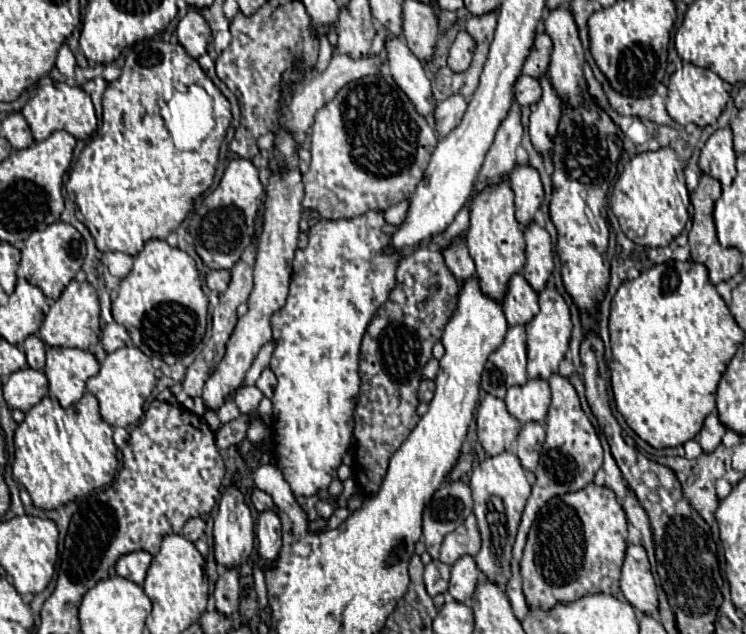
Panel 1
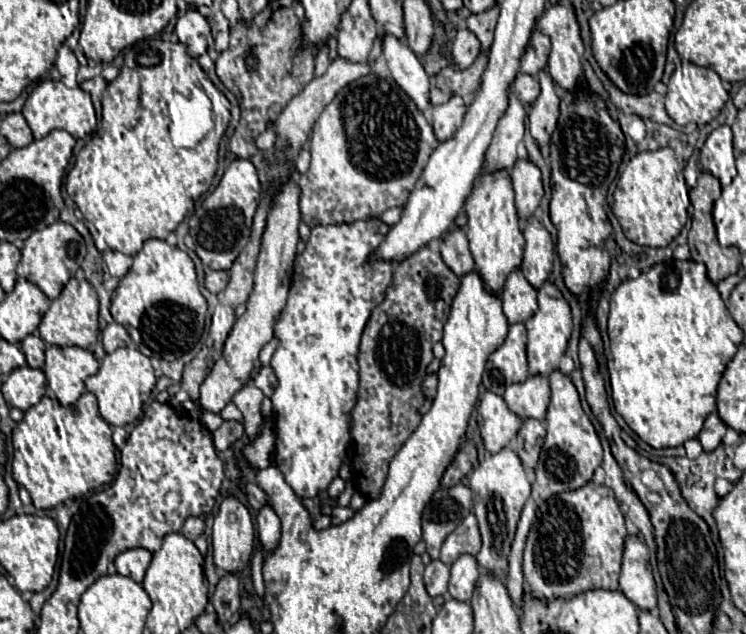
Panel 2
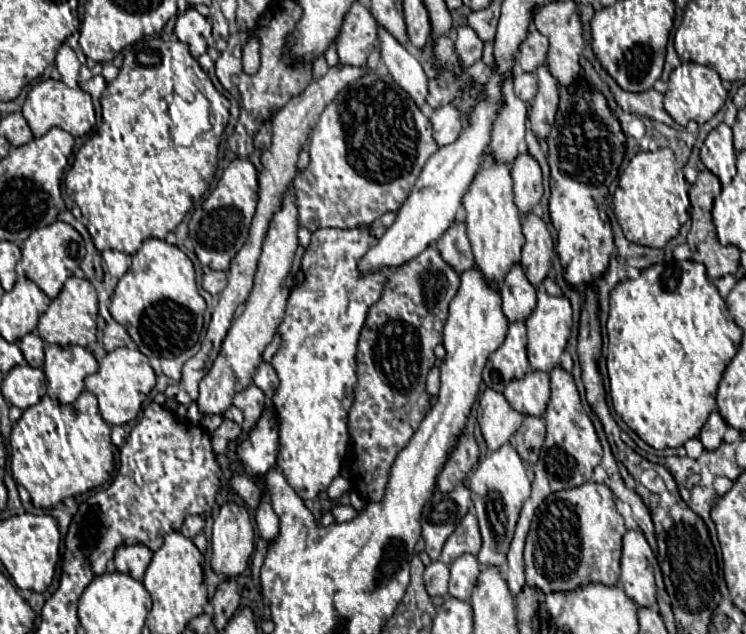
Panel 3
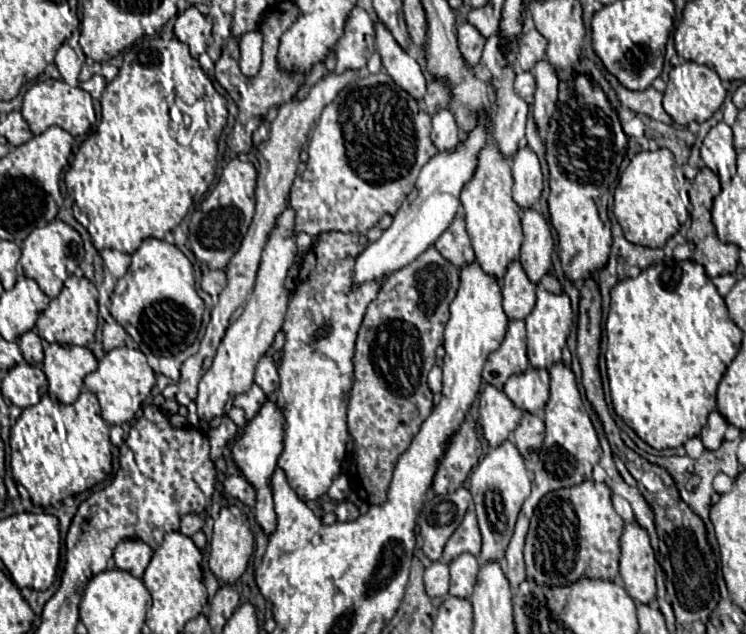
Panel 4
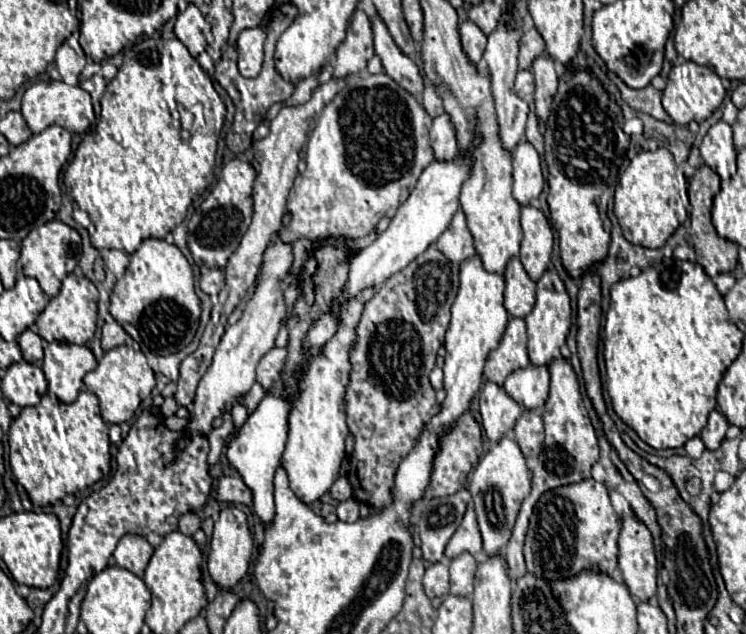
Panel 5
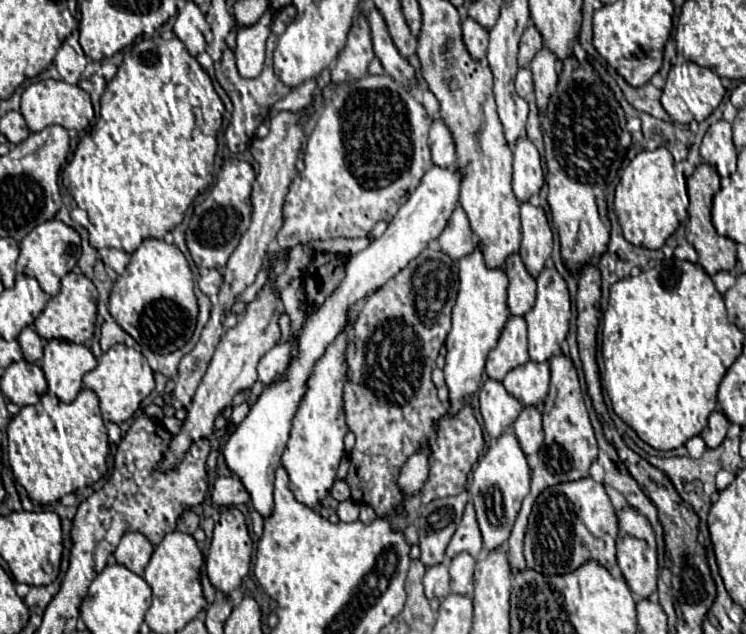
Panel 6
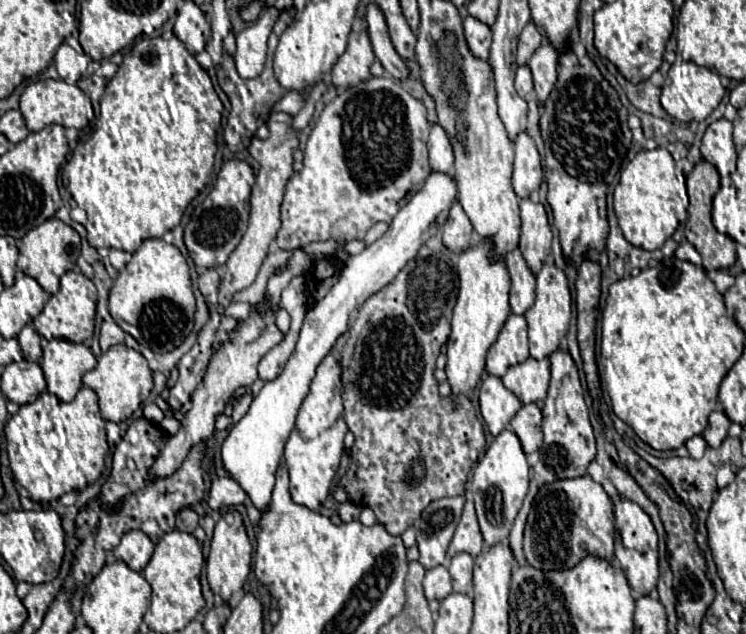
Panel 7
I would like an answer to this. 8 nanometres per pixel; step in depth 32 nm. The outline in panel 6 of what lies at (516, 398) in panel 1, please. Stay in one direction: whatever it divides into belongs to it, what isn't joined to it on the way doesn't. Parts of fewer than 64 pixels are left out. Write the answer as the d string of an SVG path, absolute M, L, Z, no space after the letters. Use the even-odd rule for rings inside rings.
M528 360L526 364L512 368L502 384L522 406L540 406L548 394L550 366L548 362Z

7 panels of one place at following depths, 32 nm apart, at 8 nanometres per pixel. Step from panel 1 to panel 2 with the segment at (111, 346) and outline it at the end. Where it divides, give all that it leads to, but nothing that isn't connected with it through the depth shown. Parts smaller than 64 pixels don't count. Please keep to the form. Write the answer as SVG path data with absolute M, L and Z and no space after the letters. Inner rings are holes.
M112 322L112 324L108 324L106 328L104 328L104 332L102 332L102 342L104 342L104 350L106 352L112 352L112 350L116 350L116 348L120 348L120 346L132 346L132 338L128 336L128 332L126 332L126 328L122 328L120 324L116 324L116 322Z

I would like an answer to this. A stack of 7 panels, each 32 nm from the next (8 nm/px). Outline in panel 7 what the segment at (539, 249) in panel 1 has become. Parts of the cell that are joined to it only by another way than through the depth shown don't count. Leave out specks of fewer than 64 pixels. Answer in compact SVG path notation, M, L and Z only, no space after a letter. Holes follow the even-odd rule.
M522 198L520 216L522 216L520 250L522 250L524 260L528 262L530 270L536 274L540 270L540 264L544 264L544 258L550 252L550 242L552 242L548 214L540 202Z

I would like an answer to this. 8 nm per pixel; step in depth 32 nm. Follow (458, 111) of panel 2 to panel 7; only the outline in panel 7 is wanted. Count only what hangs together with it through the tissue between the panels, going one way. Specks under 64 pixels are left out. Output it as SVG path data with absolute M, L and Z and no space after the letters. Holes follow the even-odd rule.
M434 124L432 130L430 130L428 158L430 158L430 168L432 168L432 172L452 174L452 168L454 168L454 154L452 154L450 140L448 140L446 132L440 128L440 124Z

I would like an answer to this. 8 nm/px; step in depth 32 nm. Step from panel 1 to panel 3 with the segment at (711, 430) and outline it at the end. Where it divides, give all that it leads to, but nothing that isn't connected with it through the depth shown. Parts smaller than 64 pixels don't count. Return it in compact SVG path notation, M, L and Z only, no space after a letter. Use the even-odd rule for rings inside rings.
M712 412L698 438L700 438L700 442L704 444L706 450L716 450L724 440L726 428L728 428L728 424L724 422L724 418L718 412Z

